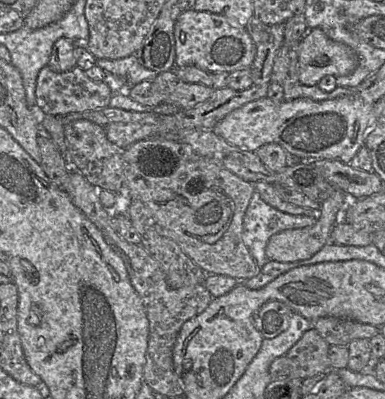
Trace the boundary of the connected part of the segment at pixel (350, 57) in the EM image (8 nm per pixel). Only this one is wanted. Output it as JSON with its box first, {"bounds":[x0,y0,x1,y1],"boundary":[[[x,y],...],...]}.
{"bounds":[298,28,357,85],"boundary":[[[321,28],[309,29],[299,42],[298,77],[303,85],[317,85],[326,75],[348,75],[357,65],[356,53],[349,46],[330,39]]]}

